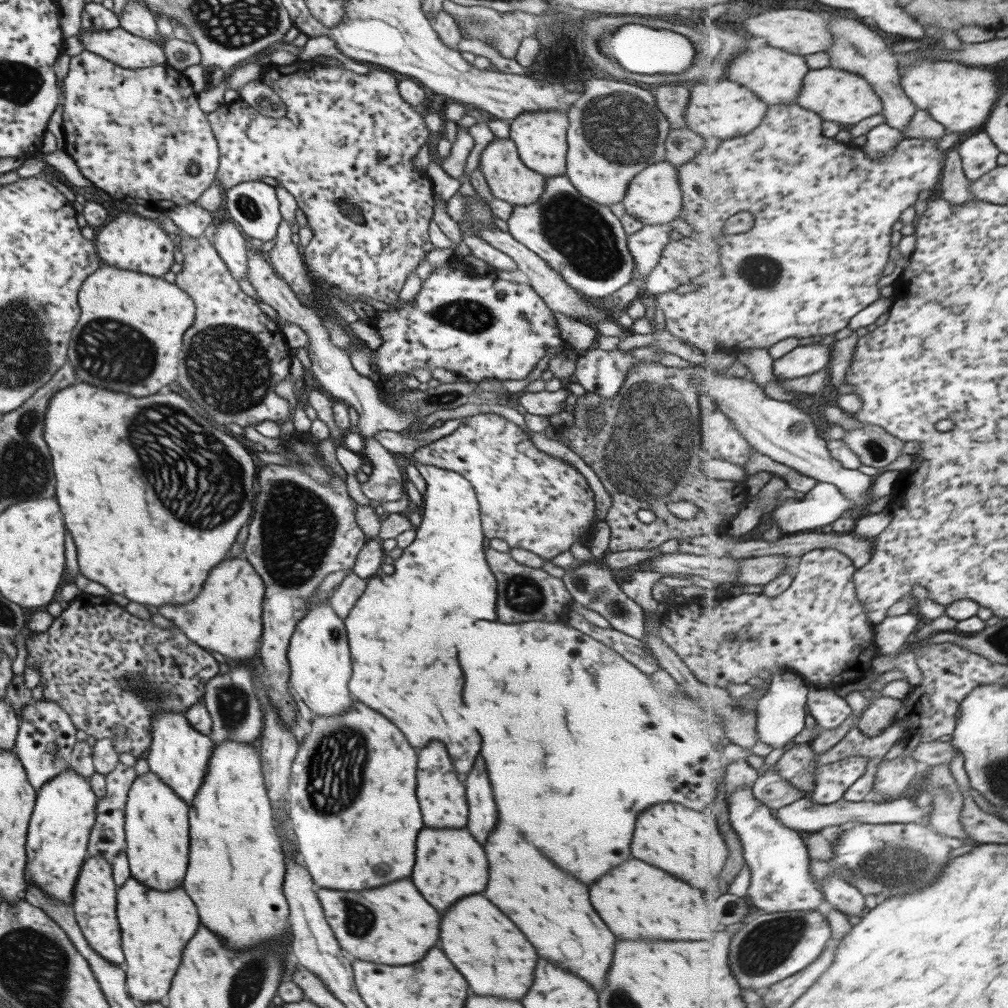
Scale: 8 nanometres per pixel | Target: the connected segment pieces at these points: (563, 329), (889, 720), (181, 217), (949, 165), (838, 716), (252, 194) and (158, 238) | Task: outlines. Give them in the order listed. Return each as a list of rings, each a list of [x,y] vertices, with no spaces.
[[[551,313],[553,313],[553,317],[555,317],[555,321],[557,321],[559,337],[561,337],[565,343],[571,344],[576,352],[581,353],[585,350],[591,350],[594,347],[594,341],[599,334],[590,326],[563,313]]]
[[[875,694],[873,703],[863,713],[858,727],[869,738],[875,738],[881,735],[881,732],[887,726],[894,723],[895,714],[901,709],[903,702],[901,699],[890,698],[889,696],[882,696]]]
[[[195,202],[163,210],[160,214],[169,217],[173,224],[179,228],[181,234],[193,238],[201,236],[205,227],[214,220],[211,212],[199,208]]]
[[[957,149],[946,151],[945,172],[941,179],[940,196],[960,205],[975,201],[975,193],[971,191],[970,178],[965,174],[962,156]]]
[[[815,689],[809,694],[808,709],[822,730],[835,730],[853,716],[853,707],[837,694]]]
[[[262,181],[239,182],[225,189],[224,209],[247,239],[273,239],[282,221],[275,188]]]
[[[120,212],[117,217],[102,225],[93,238],[94,250],[101,264],[161,277],[173,264],[173,251],[177,240],[162,230],[157,219],[148,219],[135,212]]]

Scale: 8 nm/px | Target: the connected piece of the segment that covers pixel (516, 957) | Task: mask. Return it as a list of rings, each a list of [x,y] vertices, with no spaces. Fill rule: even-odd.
[[[481,894],[467,896],[441,916],[439,942],[443,954],[461,972],[475,996],[523,998],[533,982],[537,954],[523,934]]]

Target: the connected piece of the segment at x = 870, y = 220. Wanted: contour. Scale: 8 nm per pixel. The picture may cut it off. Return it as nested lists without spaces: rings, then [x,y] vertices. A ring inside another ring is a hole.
[[[799,103],[781,104],[781,106],[777,104],[769,108],[769,116],[765,118],[765,124],[761,124],[757,132],[751,132],[749,136],[723,140],[717,149],[701,150],[697,156],[693,156],[685,164],[676,167],[677,182],[682,198],[678,223],[695,238],[705,255],[713,256],[715,248],[719,248],[718,259],[721,264],[717,276],[708,276],[690,288],[685,288],[680,294],[673,290],[656,295],[657,308],[664,314],[664,328],[673,336],[684,340],[694,358],[725,363],[731,354],[747,348],[771,348],[785,338],[800,339],[807,338],[807,336],[835,334],[847,328],[855,316],[881,298],[882,288],[879,288],[879,280],[881,280],[885,266],[889,264],[889,256],[894,248],[893,238],[891,238],[893,226],[901,218],[901,214],[919,200],[919,194],[923,190],[932,190],[935,186],[935,178],[939,182],[939,176],[943,172],[943,151],[936,148],[935,140],[907,138],[891,154],[883,158],[871,158],[868,153],[865,154],[863,148],[857,146],[851,148],[833,138],[821,136],[821,126],[823,126],[823,118],[817,112],[811,112]],[[749,212],[753,212],[755,216],[755,226],[749,232],[739,234],[739,230],[747,226],[745,222],[749,220]]]

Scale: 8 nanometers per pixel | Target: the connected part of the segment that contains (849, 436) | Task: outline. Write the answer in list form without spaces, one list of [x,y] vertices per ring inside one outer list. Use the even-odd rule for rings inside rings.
[[[862,423],[860,428],[847,430],[843,441],[858,454],[863,465],[875,469],[891,466],[905,448],[905,441],[877,424]]]

